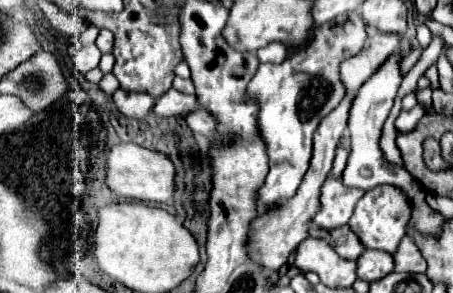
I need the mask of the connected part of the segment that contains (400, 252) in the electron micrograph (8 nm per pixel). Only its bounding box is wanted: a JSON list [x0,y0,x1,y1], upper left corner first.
[394,234,426,272]

